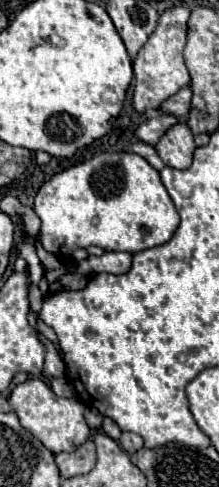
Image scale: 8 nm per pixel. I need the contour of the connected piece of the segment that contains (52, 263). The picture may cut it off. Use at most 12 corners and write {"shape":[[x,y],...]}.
{"shape":[[40,234],[35,242],[37,256],[49,270],[63,266],[59,258],[43,250]]}

